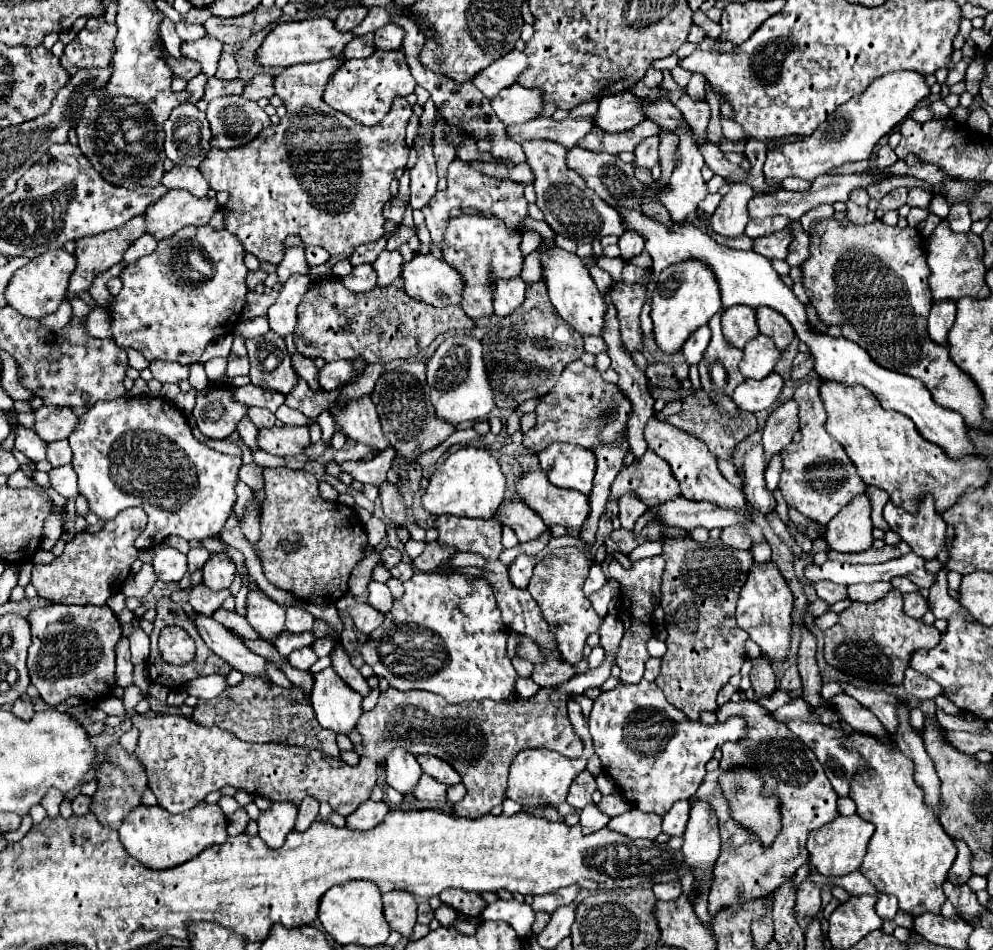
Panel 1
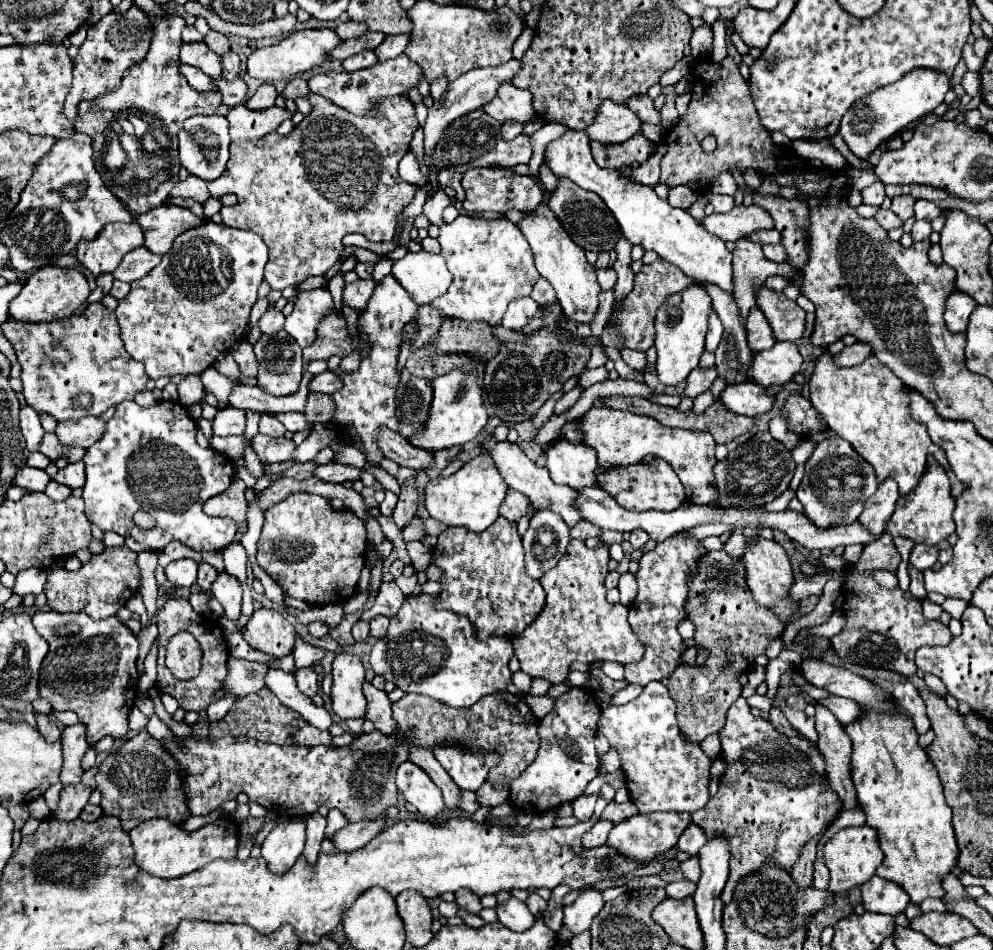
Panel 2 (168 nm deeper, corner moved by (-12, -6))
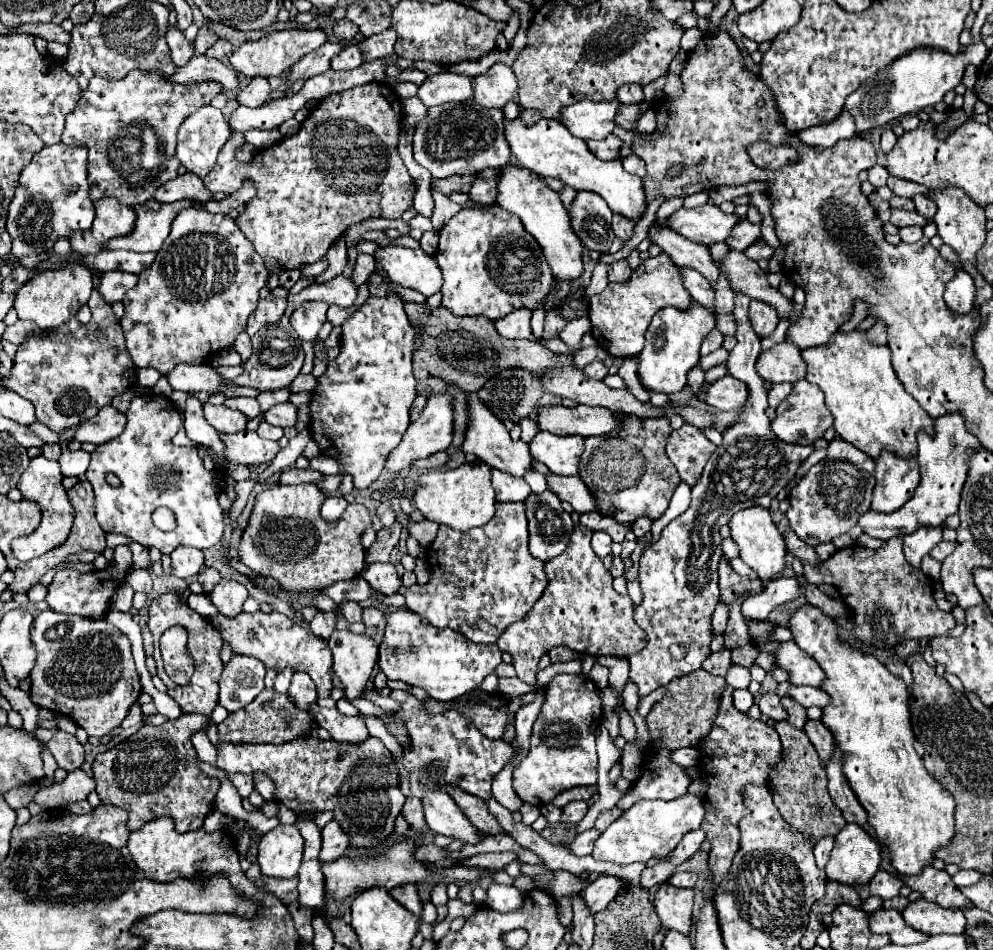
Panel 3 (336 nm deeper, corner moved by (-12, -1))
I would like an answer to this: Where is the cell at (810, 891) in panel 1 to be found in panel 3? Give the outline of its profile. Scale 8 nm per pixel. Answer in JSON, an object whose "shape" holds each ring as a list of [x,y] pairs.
{"shape":[[[826,836],[822,838],[816,846],[814,846],[814,858],[816,858],[816,866],[818,868],[824,868],[828,858],[830,858],[830,852],[832,852],[832,846],[834,846],[834,838]]]}

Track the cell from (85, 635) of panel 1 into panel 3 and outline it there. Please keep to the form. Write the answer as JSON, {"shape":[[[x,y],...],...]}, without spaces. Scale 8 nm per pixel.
{"shape":[[[44,610],[34,618],[32,642],[38,650],[36,664],[30,672],[30,680],[32,680],[30,696],[36,706],[72,718],[78,726],[82,726],[88,732],[88,736],[96,736],[96,738],[110,734],[116,726],[124,722],[128,708],[142,694],[128,636],[124,636],[114,624],[110,624],[104,618],[80,618],[80,616],[68,616],[68,614]]]}

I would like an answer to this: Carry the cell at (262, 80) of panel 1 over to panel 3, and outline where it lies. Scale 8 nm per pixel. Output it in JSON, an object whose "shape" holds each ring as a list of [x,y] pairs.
{"shape":[[[252,78],[252,82],[238,94],[238,102],[242,106],[256,108],[256,106],[262,106],[268,102],[270,92],[272,92],[272,88],[266,78]]]}

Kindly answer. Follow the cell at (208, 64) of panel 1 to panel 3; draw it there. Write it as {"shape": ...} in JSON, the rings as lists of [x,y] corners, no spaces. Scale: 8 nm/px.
{"shape":[[[168,26],[166,40],[168,40],[168,46],[170,46],[172,60],[178,66],[184,66],[184,62],[190,62],[192,60],[192,56],[194,56],[194,44],[188,42],[186,36],[176,26]]]}

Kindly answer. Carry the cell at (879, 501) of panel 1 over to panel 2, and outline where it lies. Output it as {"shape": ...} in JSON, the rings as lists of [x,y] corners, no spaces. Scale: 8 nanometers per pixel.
{"shape":[[[882,535],[880,539],[864,547],[860,559],[854,565],[848,565],[848,571],[852,573],[852,577],[844,581],[846,595],[842,587],[842,597],[844,597],[842,613],[846,615],[846,625],[830,641],[832,641],[834,651],[844,661],[868,663],[868,665],[898,671],[910,677],[916,673],[914,653],[924,645],[948,645],[952,641],[952,633],[948,625],[940,621],[930,621],[924,617],[920,599],[916,597],[908,599],[900,587],[884,589],[872,579],[872,573],[876,569],[886,569],[886,571],[896,573],[900,561],[902,557],[894,547],[892,537]]]}

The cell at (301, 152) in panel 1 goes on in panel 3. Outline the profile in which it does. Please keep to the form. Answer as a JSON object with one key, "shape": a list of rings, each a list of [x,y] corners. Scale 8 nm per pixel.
{"shape":[[[370,82],[370,84],[364,84],[364,86],[354,86],[350,90],[344,90],[344,92],[336,92],[336,94],[330,94],[326,96],[324,100],[318,102],[316,110],[310,112],[310,116],[302,122],[298,134],[294,136],[288,136],[288,138],[282,138],[278,144],[266,148],[266,150],[258,150],[252,160],[248,162],[240,162],[236,160],[236,150],[240,146],[246,144],[244,136],[240,132],[234,132],[232,138],[224,144],[224,148],[220,150],[220,156],[218,156],[218,164],[214,166],[214,170],[204,178],[204,186],[210,190],[210,192],[224,192],[226,196],[240,190],[240,186],[244,182],[248,182],[248,178],[252,178],[252,184],[256,186],[256,196],[246,204],[246,210],[236,218],[236,226],[240,226],[240,230],[244,232],[244,236],[254,244],[256,252],[264,258],[264,260],[272,260],[276,264],[274,270],[268,270],[270,276],[278,276],[280,272],[284,270],[298,270],[300,266],[304,264],[314,264],[318,262],[320,258],[326,256],[326,250],[330,248],[330,244],[334,244],[350,224],[354,222],[360,222],[360,220],[366,220],[366,218],[386,218],[386,220],[396,220],[396,218],[402,218],[402,214],[412,208],[412,202],[414,202],[414,192],[416,192],[416,186],[398,154],[398,136],[400,136],[400,130],[402,130],[402,104],[400,104],[400,98],[396,96],[394,88],[384,84],[384,82]]]}

